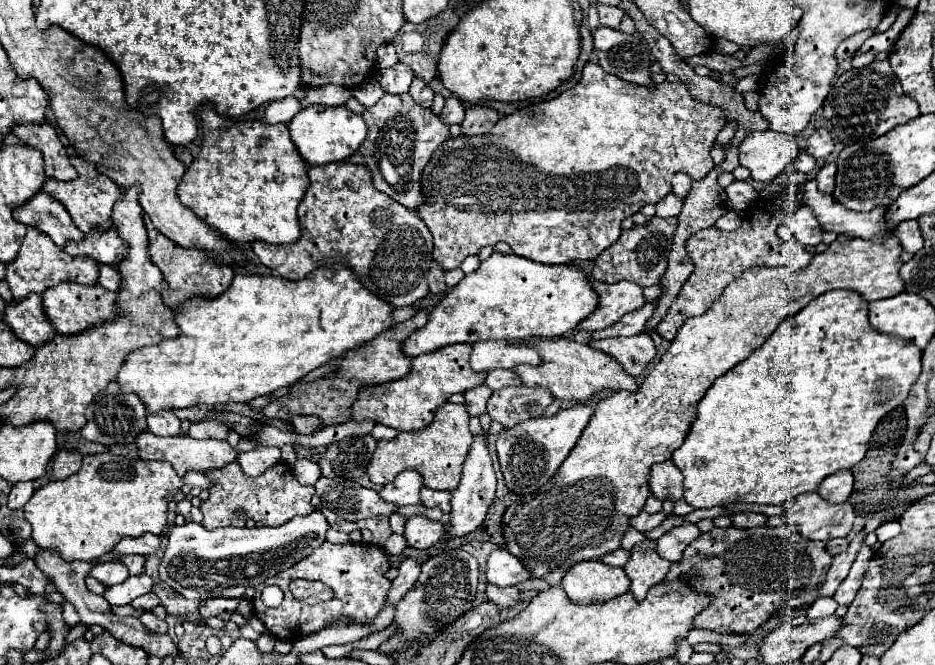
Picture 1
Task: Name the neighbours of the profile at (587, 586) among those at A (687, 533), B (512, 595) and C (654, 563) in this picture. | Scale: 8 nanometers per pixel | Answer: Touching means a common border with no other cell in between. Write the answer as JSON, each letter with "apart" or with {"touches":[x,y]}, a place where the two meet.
{"A":"apart","B":"apart","C":{"touches":[627,577]}}

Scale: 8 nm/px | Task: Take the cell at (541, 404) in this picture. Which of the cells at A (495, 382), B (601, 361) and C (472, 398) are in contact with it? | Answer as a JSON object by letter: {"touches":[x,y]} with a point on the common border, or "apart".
{"A":{"touches":[506,386]},"B":{"touches":[540,386]},"C":{"touches":[488,400]}}

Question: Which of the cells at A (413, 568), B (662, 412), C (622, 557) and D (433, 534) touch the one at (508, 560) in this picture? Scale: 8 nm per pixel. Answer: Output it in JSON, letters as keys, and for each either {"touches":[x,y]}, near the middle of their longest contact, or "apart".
{"A":"apart","B":{"touches":[518,560]},"C":"apart","D":"apart"}

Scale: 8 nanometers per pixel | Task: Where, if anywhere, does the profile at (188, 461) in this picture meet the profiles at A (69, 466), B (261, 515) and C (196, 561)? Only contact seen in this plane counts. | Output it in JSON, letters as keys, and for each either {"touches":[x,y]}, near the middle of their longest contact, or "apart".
{"A":"apart","B":{"touches":[221,466]},"C":"apart"}

